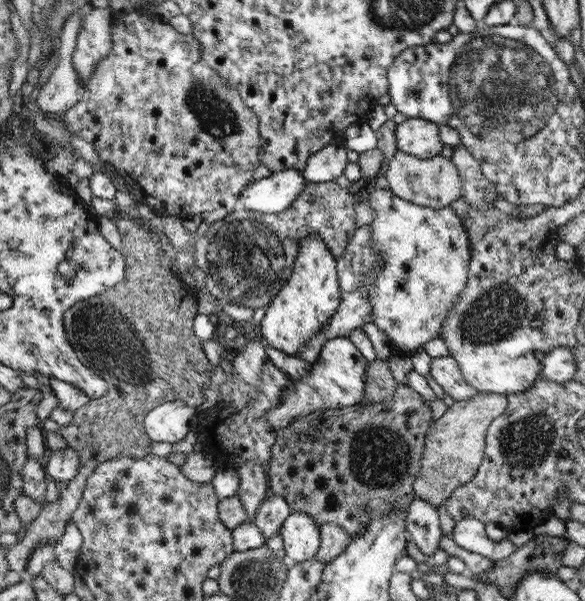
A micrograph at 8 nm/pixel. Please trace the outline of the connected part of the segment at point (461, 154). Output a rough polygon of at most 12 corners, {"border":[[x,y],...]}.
{"border":[[454,148],[462,198],[473,208],[489,210],[500,197],[485,179],[472,154]]}

